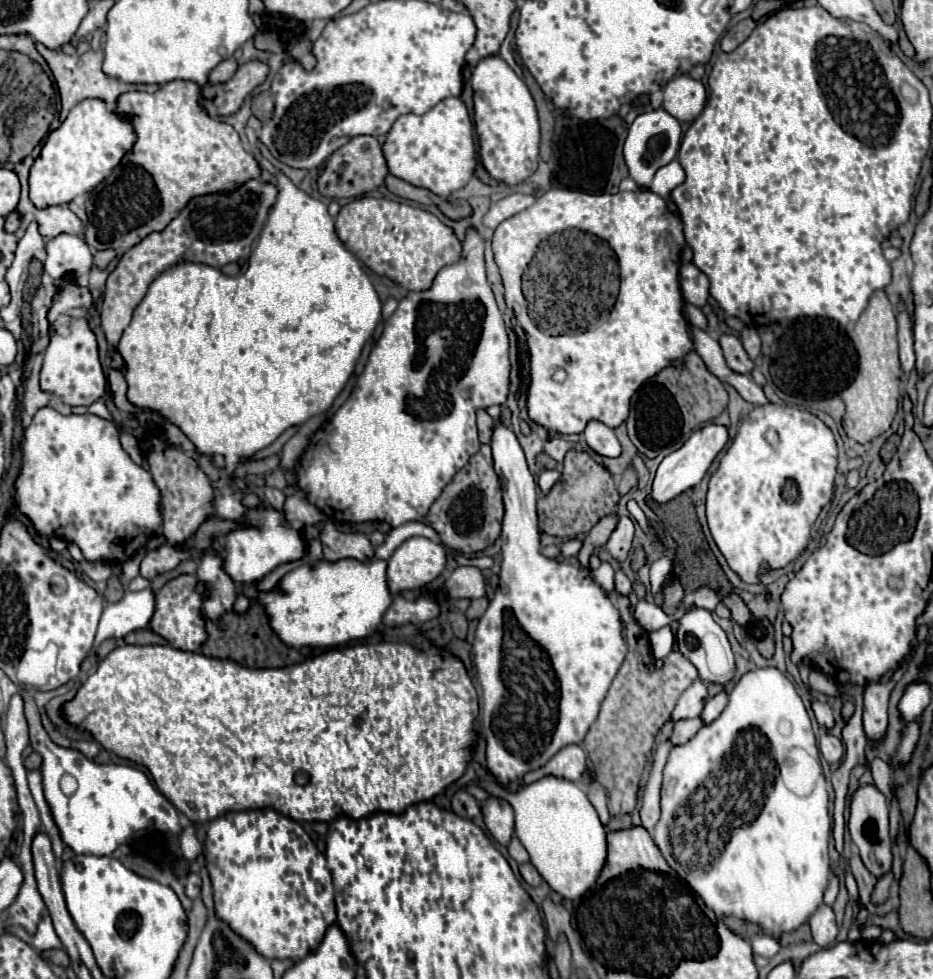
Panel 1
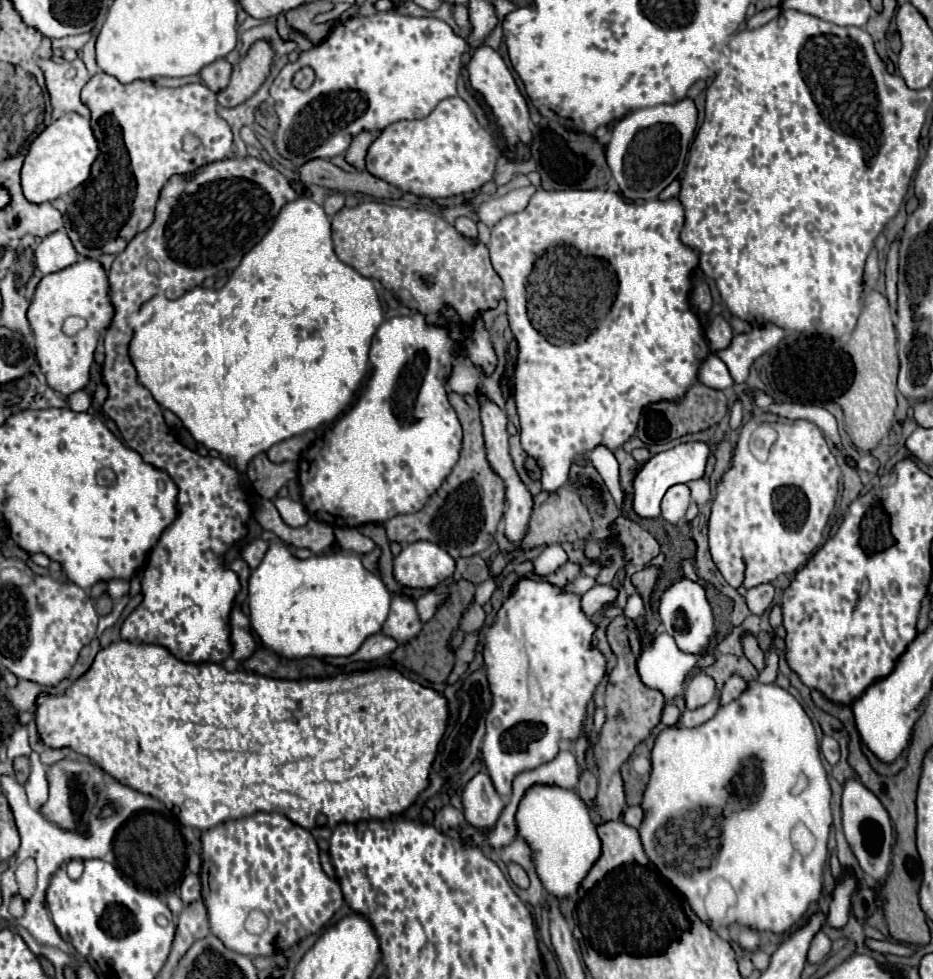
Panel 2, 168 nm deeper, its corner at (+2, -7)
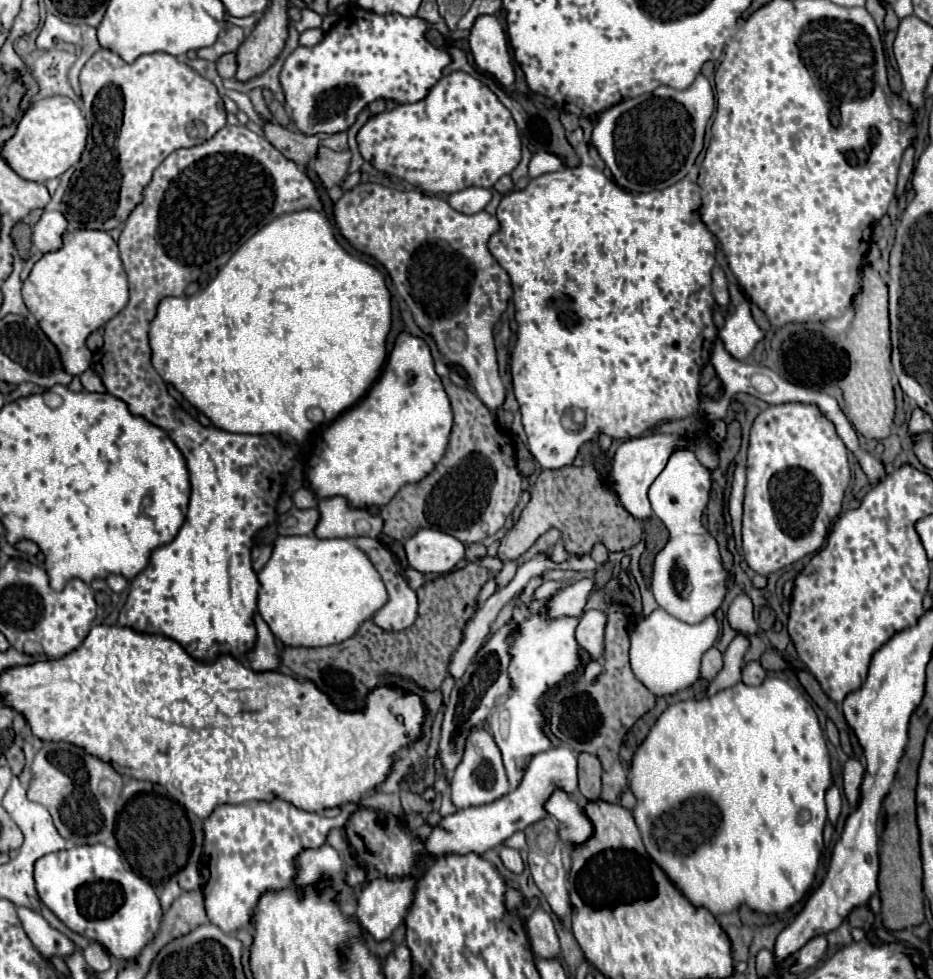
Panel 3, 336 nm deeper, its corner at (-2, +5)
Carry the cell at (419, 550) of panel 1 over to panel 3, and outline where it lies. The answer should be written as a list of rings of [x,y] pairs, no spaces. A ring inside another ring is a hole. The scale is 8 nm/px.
[[[432,528],[416,532],[406,540],[404,548],[410,566],[424,574],[448,574],[464,558],[464,544],[460,540]]]

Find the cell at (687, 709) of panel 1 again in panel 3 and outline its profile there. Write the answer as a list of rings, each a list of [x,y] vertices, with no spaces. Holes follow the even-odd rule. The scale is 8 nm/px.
[[[712,646],[702,658],[702,678],[712,680],[720,672],[720,668],[722,668],[722,652],[716,646]]]

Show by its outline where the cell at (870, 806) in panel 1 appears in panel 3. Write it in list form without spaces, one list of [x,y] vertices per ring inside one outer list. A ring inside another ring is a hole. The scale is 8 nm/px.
[[[848,758],[844,764],[842,772],[842,782],[844,782],[844,794],[852,806],[858,804],[860,798],[860,784],[864,776],[864,766],[856,758]]]

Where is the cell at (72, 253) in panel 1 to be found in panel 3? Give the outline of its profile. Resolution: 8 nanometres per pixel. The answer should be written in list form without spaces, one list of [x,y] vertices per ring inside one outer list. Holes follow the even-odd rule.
[[[44,210],[34,224],[32,242],[40,252],[52,252],[62,246],[62,234],[66,232],[66,220],[58,210]]]

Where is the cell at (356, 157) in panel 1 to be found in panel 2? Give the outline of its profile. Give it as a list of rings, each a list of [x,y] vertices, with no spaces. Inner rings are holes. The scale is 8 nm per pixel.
[[[360,132],[360,134],[352,140],[348,152],[344,154],[346,162],[348,162],[350,166],[354,166],[356,170],[366,170],[366,154],[368,154],[368,148],[370,148],[372,140],[374,140],[374,134],[372,134],[372,132]]]

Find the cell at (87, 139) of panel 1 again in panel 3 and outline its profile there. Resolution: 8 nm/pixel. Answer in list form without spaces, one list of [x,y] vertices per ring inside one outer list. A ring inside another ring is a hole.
[[[68,96],[42,98],[32,102],[22,114],[14,136],[2,144],[2,158],[18,176],[32,182],[46,182],[64,174],[80,160],[80,154],[86,146],[86,136],[86,120],[74,100]]]

